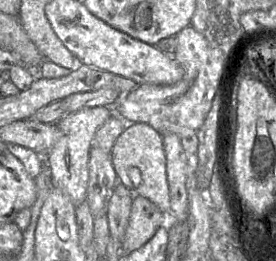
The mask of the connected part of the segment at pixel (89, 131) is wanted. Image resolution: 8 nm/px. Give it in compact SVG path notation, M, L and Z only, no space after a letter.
M98 106L84 108L65 115L56 123L60 131L60 136L47 156L44 157L53 177L54 186L63 190L76 206L87 199L89 153L92 147L92 141L95 138L97 130L113 114L115 112L111 107Z

